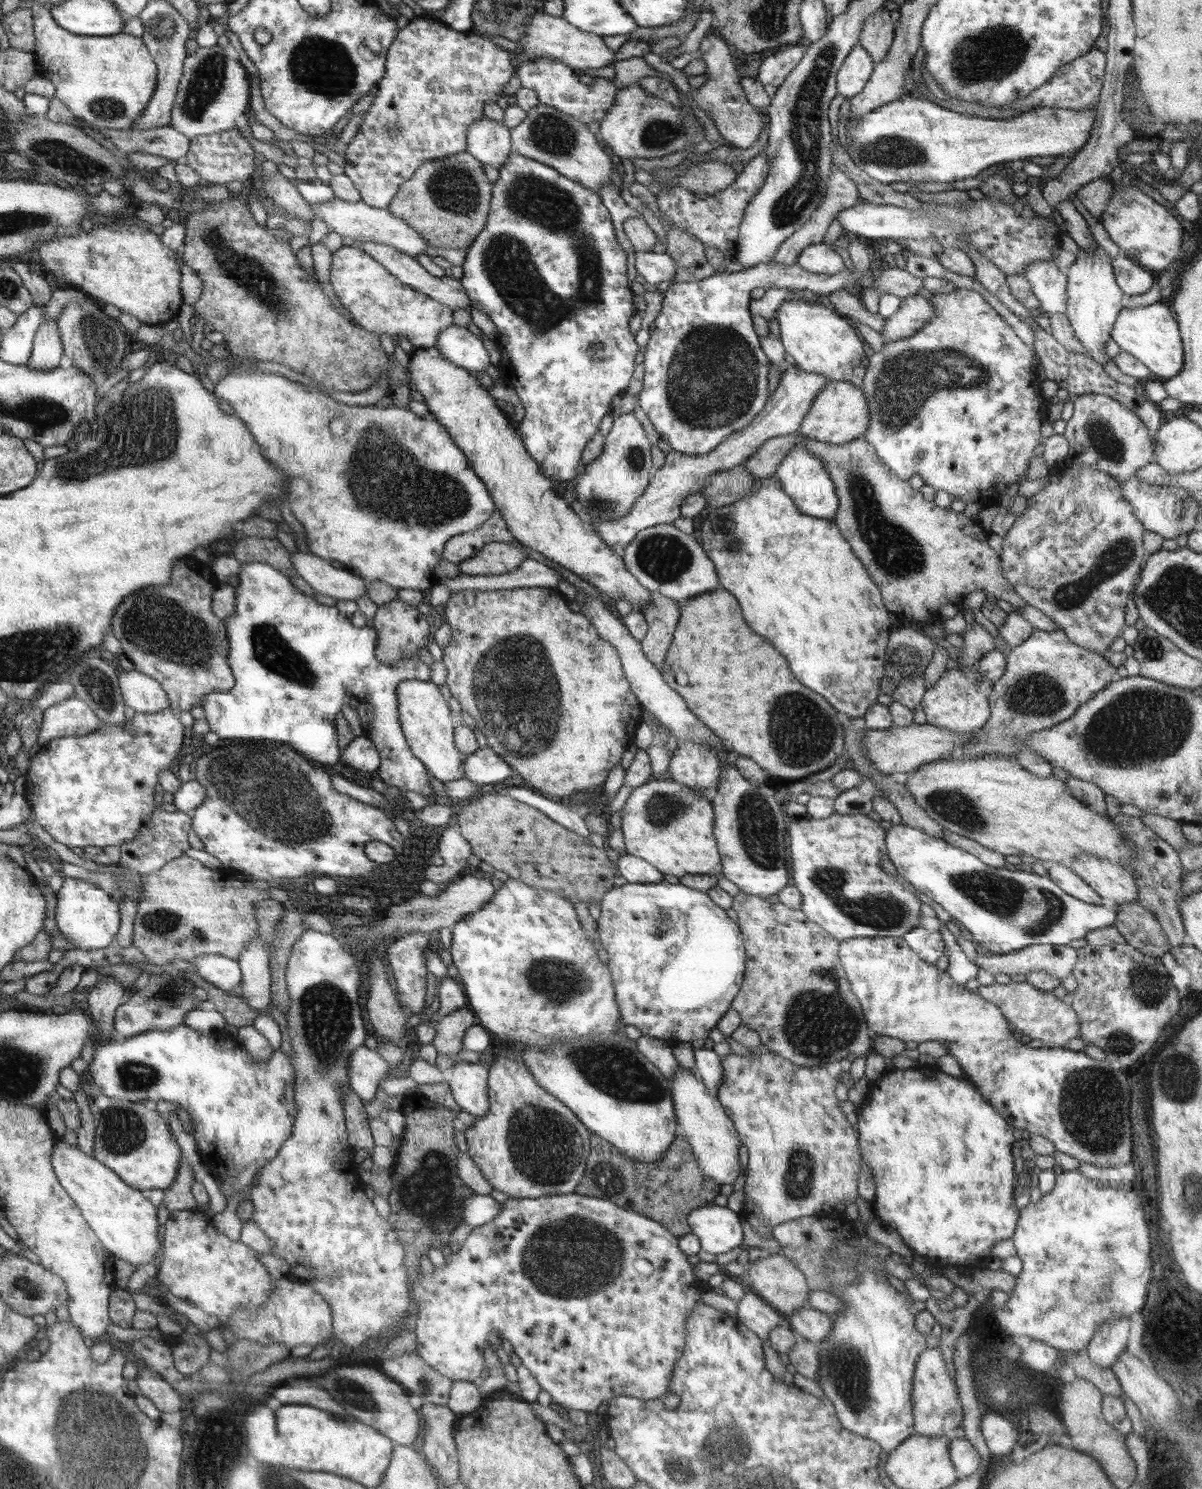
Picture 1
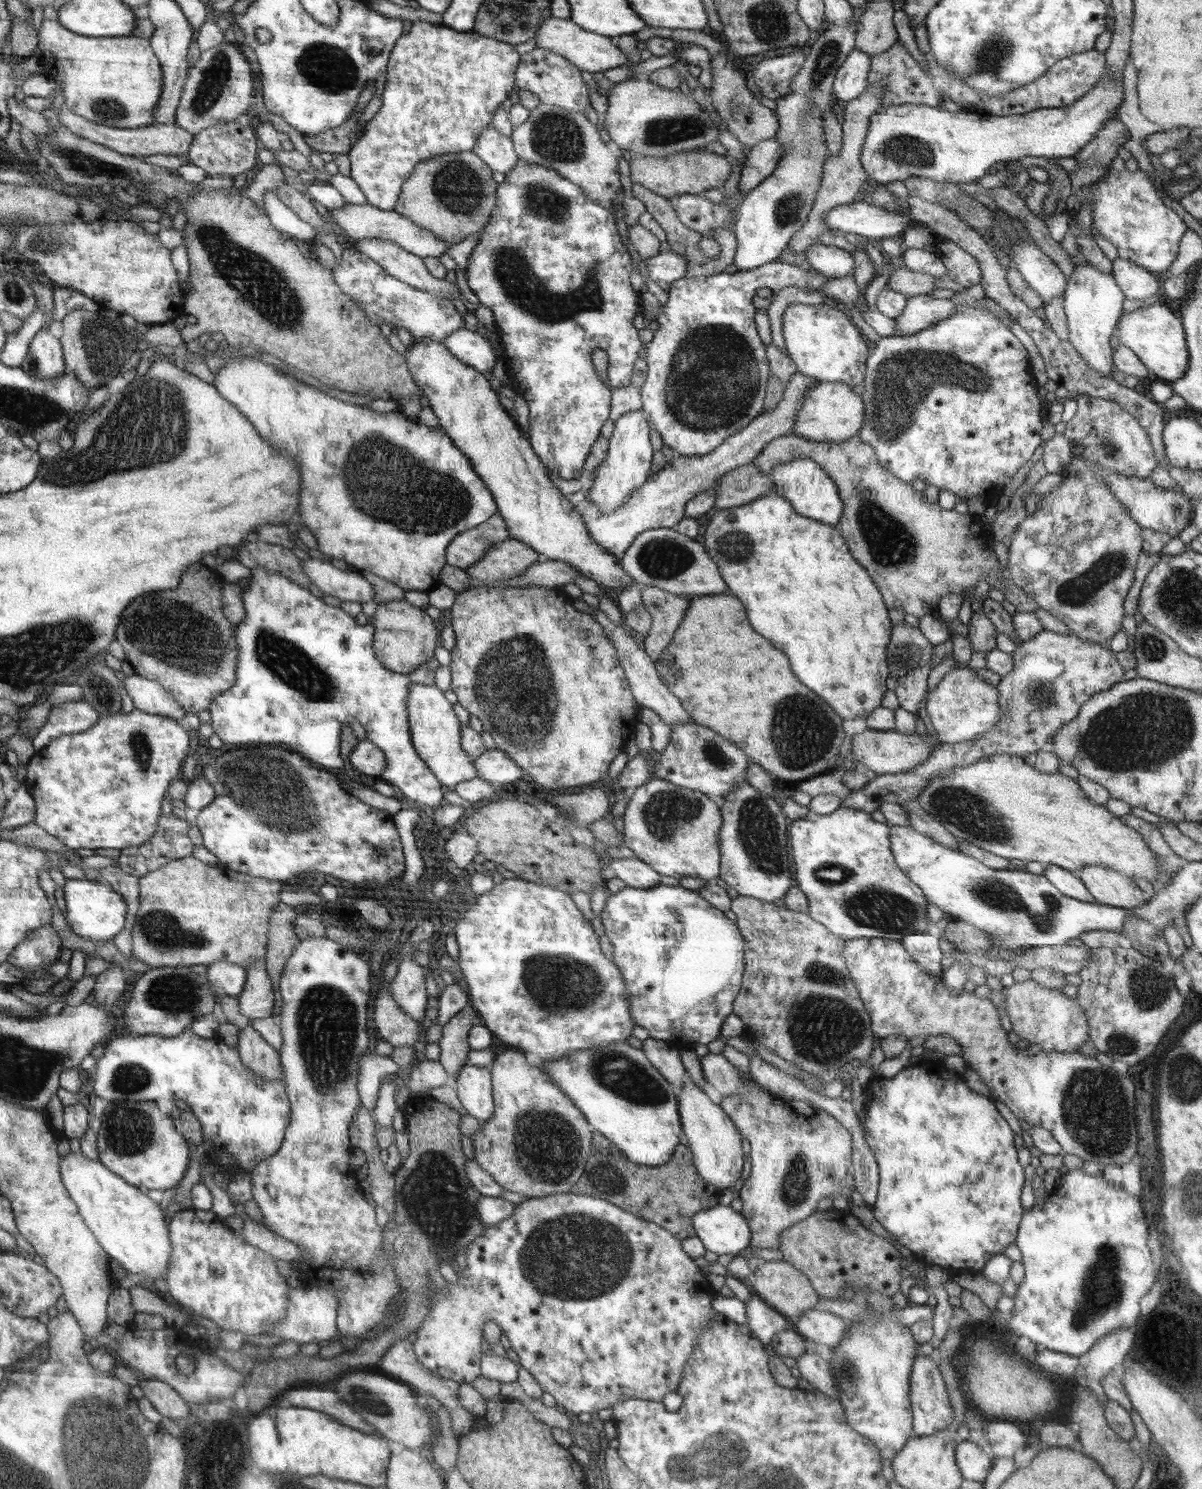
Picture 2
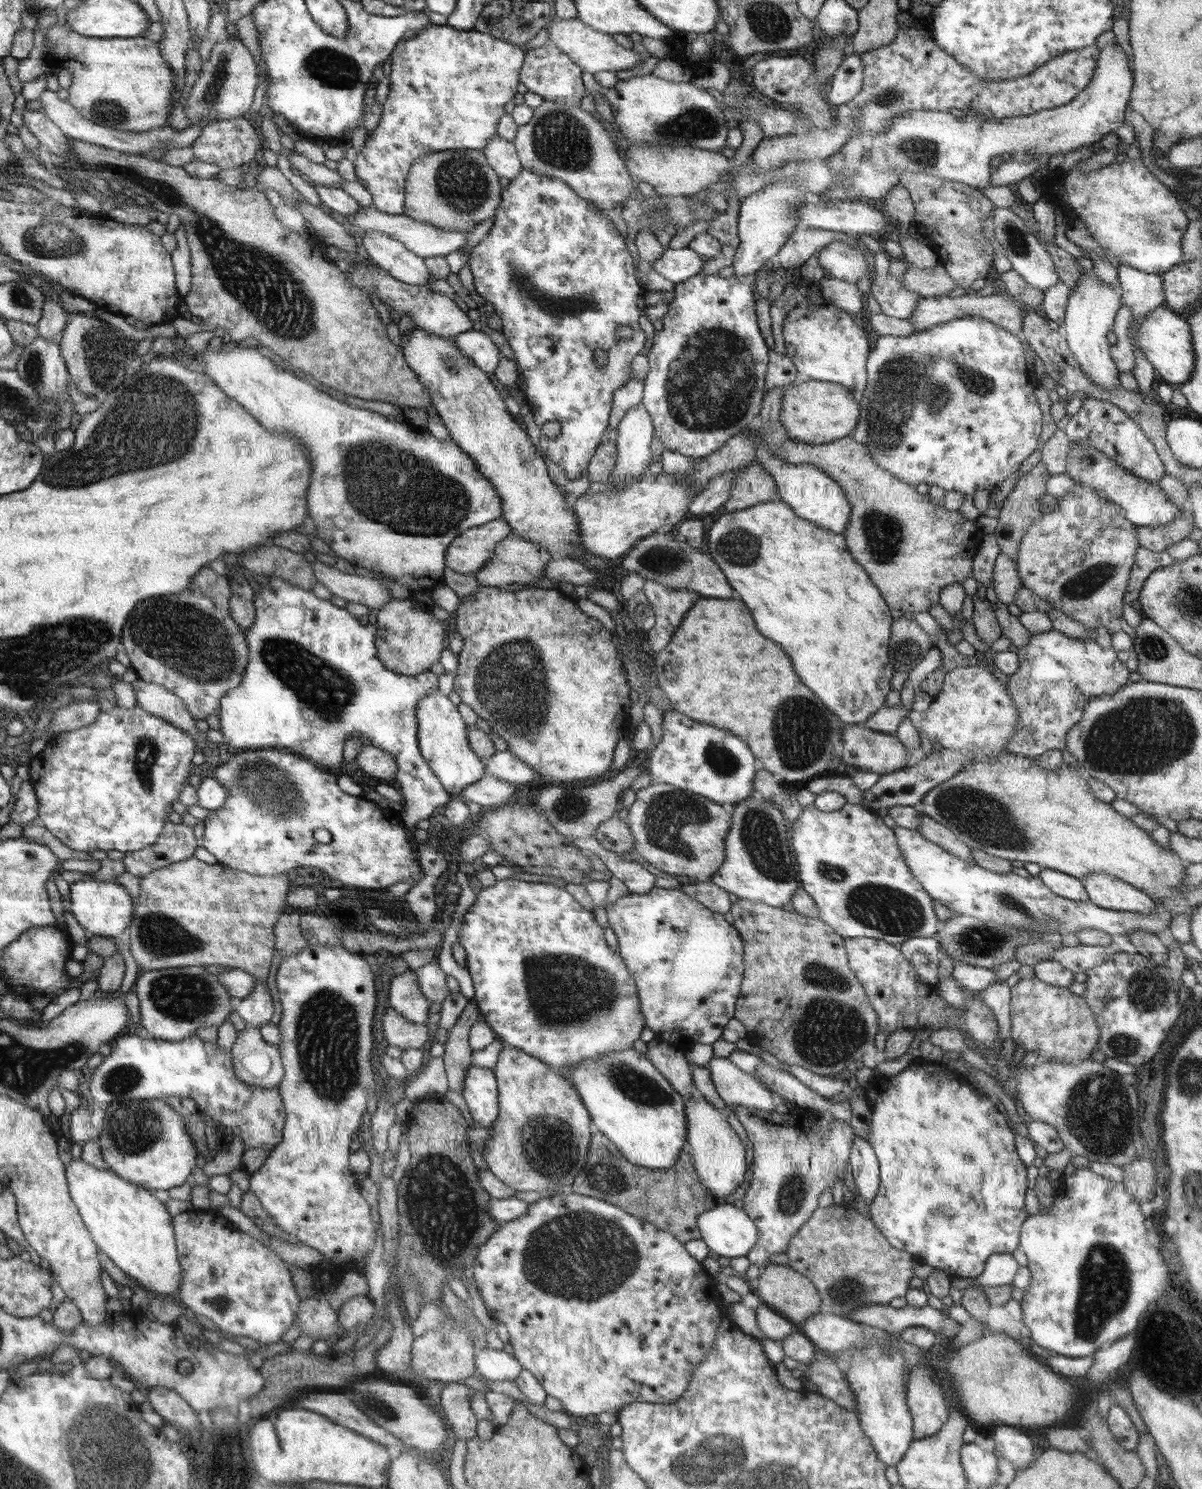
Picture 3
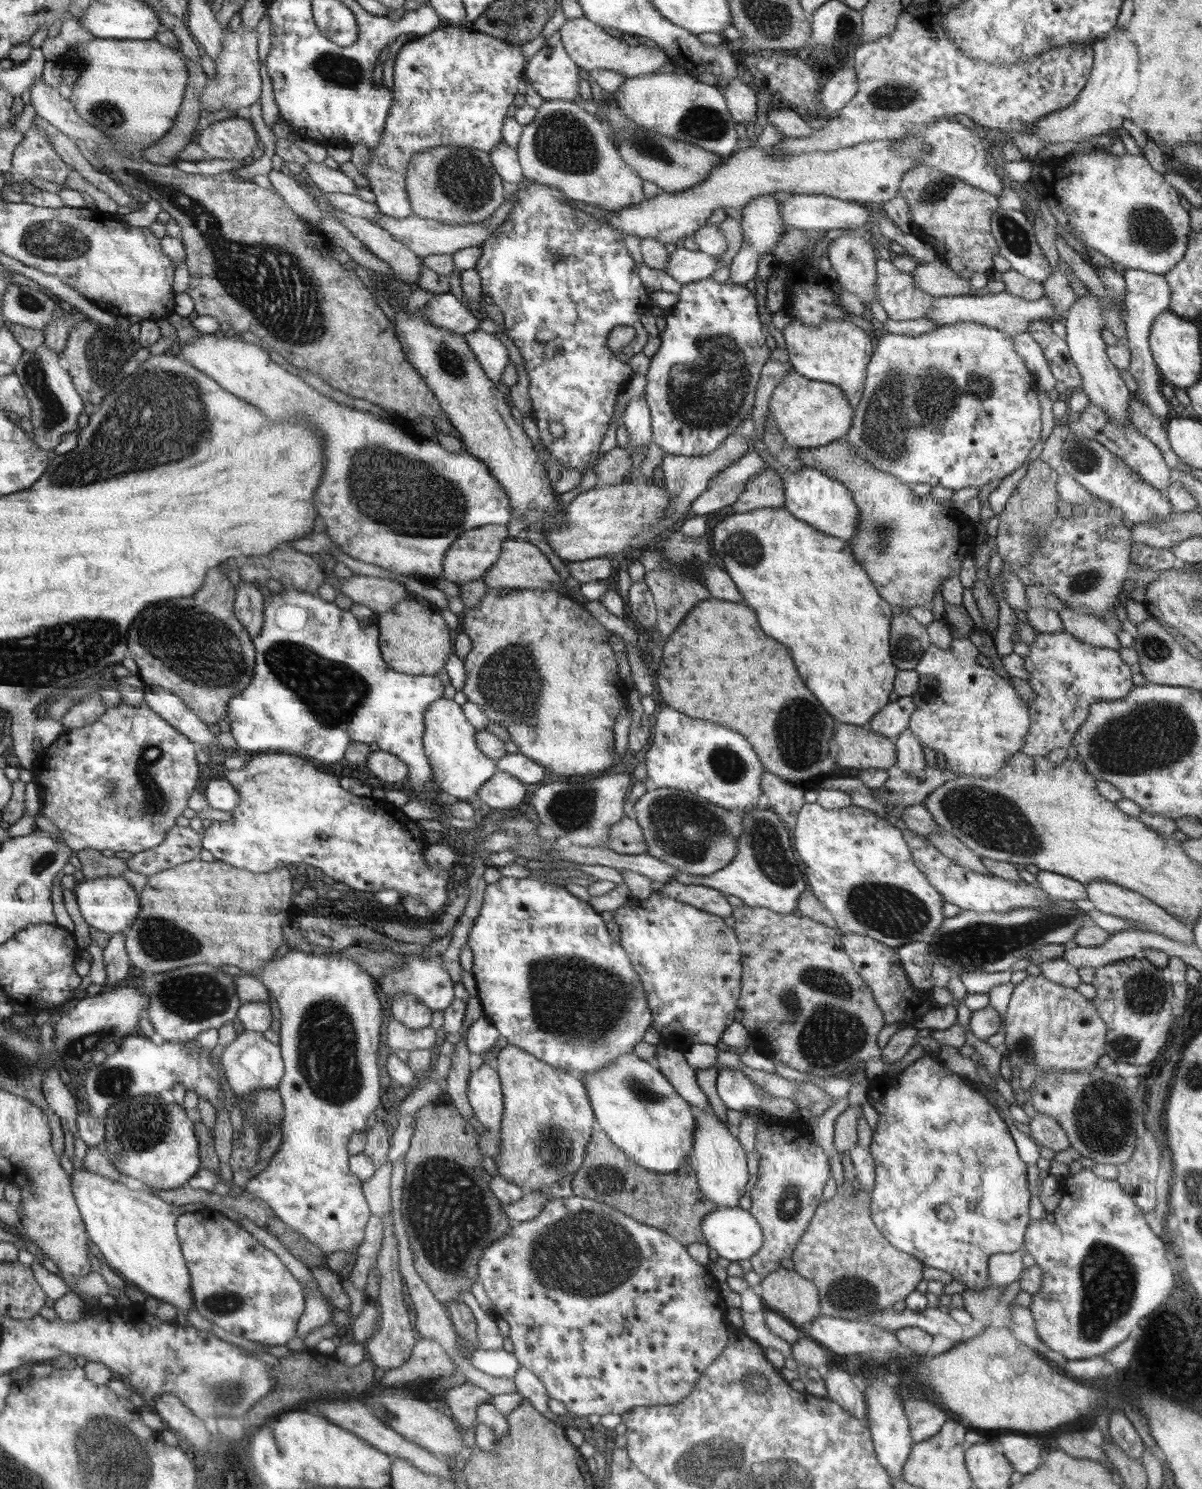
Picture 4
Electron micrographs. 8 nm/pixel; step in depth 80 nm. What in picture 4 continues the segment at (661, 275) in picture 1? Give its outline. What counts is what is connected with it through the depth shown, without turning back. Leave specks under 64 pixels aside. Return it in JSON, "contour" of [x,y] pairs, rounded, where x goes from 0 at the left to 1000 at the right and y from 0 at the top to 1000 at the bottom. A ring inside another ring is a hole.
{"contour":[[[566,165],[557,171],[553,183],[568,191],[585,187],[591,187],[593,183],[600,179],[598,172],[574,169]]]}

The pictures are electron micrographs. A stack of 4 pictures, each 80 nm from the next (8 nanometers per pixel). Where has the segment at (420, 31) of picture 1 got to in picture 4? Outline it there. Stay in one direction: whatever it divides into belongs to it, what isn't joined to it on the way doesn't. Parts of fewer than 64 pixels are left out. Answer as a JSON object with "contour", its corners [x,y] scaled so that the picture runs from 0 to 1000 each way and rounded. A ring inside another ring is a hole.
{"contour":[[[372,16],[356,23],[343,25],[333,32],[329,39],[329,70],[324,75],[322,90],[314,99],[307,100],[308,108],[302,118],[317,142],[326,146],[338,147],[344,144],[341,130],[339,130],[339,113],[346,103],[369,98],[386,98],[408,103],[418,98],[419,79],[423,71],[431,63],[437,38],[433,30],[428,31],[413,24],[406,24],[406,22]]]}

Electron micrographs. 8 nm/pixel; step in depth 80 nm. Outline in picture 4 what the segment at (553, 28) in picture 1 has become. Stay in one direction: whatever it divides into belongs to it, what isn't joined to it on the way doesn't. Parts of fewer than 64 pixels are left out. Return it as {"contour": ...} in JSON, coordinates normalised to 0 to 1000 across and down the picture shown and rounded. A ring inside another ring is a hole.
{"contour":[[[486,11],[471,13],[471,15],[464,19],[464,21],[468,28],[468,32],[474,36],[475,40],[478,41],[478,43],[483,46],[489,48],[496,46],[509,47],[521,52],[529,52],[531,51],[549,49],[549,46],[552,44],[558,42],[558,39],[556,38],[552,33],[537,30],[523,31],[518,26],[508,24],[498,17]]]}

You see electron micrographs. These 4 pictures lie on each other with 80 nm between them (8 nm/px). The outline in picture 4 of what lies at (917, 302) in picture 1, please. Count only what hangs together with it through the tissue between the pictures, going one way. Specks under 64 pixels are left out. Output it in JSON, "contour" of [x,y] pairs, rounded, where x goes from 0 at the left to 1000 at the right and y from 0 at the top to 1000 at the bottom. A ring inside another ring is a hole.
{"contour":[[[837,195],[827,196],[825,198],[810,199],[810,198],[799,198],[799,199],[783,199],[778,199],[775,208],[770,212],[770,215],[775,215],[781,219],[794,218],[795,216],[813,216],[824,219],[833,222],[839,226],[849,226],[854,223],[857,217],[861,215],[868,216],[884,216],[887,210],[881,212],[876,207],[876,204],[871,199],[868,199],[864,201],[855,202],[854,201],[844,199]]]}

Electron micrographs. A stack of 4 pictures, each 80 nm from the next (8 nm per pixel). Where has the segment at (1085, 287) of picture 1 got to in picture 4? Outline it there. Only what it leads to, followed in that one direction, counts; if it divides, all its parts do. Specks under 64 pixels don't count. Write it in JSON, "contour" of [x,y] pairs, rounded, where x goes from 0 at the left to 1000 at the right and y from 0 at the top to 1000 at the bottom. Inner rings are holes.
{"contour":[[[908,195],[896,199],[884,214],[887,220],[886,230],[889,232],[890,240],[899,251],[900,263],[910,271],[916,273],[924,281],[935,285],[939,283],[938,274],[942,264],[932,253],[932,248],[925,244],[921,237],[921,231],[917,228],[917,222],[920,220],[918,208],[919,207],[916,206],[916,201]]]}

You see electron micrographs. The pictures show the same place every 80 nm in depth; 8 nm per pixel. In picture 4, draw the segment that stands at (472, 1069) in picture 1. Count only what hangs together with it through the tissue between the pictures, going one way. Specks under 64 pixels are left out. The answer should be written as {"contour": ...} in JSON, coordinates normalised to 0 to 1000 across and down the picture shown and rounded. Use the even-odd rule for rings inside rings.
{"contour":[[[403,715],[392,719],[389,733],[397,754],[409,760],[418,757],[420,737],[418,727],[413,719]]]}

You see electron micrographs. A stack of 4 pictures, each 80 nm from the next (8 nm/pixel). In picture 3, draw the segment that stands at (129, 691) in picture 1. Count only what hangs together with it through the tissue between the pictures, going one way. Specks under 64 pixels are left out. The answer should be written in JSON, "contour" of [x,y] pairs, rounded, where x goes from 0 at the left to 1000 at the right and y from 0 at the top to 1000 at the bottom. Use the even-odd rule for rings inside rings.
{"contour":[[[117,456],[110,458],[110,462],[113,466],[114,474],[121,476],[128,481],[142,484],[147,488],[153,489],[153,492],[164,494],[163,482],[149,467],[136,461]]]}

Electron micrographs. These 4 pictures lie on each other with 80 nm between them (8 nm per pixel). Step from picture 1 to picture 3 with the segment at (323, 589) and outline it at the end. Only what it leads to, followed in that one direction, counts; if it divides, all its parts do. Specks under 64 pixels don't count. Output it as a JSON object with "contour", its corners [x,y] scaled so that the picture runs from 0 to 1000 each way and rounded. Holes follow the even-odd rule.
{"contour":[[[260,377],[260,382],[263,386],[263,390],[269,392],[275,399],[280,399],[289,404],[303,406],[311,411],[316,410],[319,406],[326,404],[327,400],[324,400],[320,391],[313,389],[302,388],[296,385],[288,385],[280,381],[273,380],[270,377]]]}

